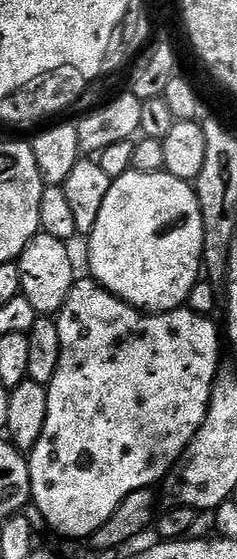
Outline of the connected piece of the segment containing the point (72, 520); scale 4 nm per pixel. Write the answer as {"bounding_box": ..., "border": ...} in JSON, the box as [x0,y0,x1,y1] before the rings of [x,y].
{"bounding_box":[27,281,221,540],"border":[[[73,281],[64,307],[60,309],[56,318],[58,340],[60,341],[60,359],[58,372],[54,372],[54,380],[48,382],[48,407],[46,408],[46,428],[42,428],[42,436],[38,436],[38,444],[27,455],[28,471],[32,481],[31,501],[36,502],[36,510],[44,517],[44,522],[52,530],[57,530],[64,540],[88,540],[93,532],[102,528],[110,516],[130,496],[130,492],[138,492],[155,487],[168,475],[168,470],[182,456],[182,452],[190,444],[190,440],[198,432],[202,420],[206,420],[206,412],[210,404],[210,392],[216,379],[217,370],[221,369],[220,362],[220,334],[211,321],[211,317],[195,314],[192,310],[181,308],[167,310],[165,314],[141,312],[129,302],[115,298],[110,291],[95,281]]]}

